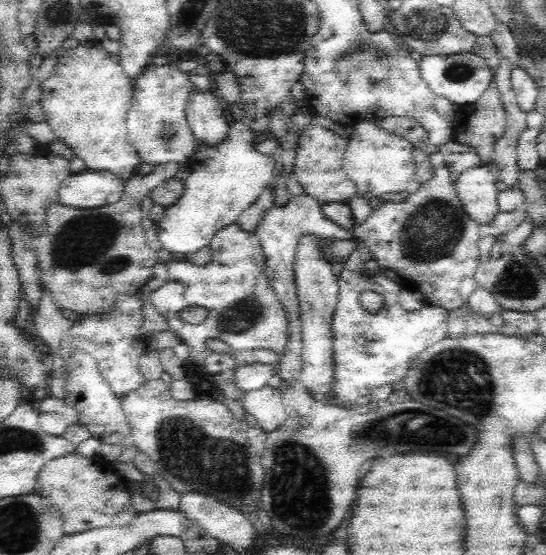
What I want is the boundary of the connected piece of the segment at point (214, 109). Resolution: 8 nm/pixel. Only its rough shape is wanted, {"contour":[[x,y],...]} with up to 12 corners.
{"contour":[[196,90],[186,119],[199,145],[216,148],[229,136],[225,103]]}

